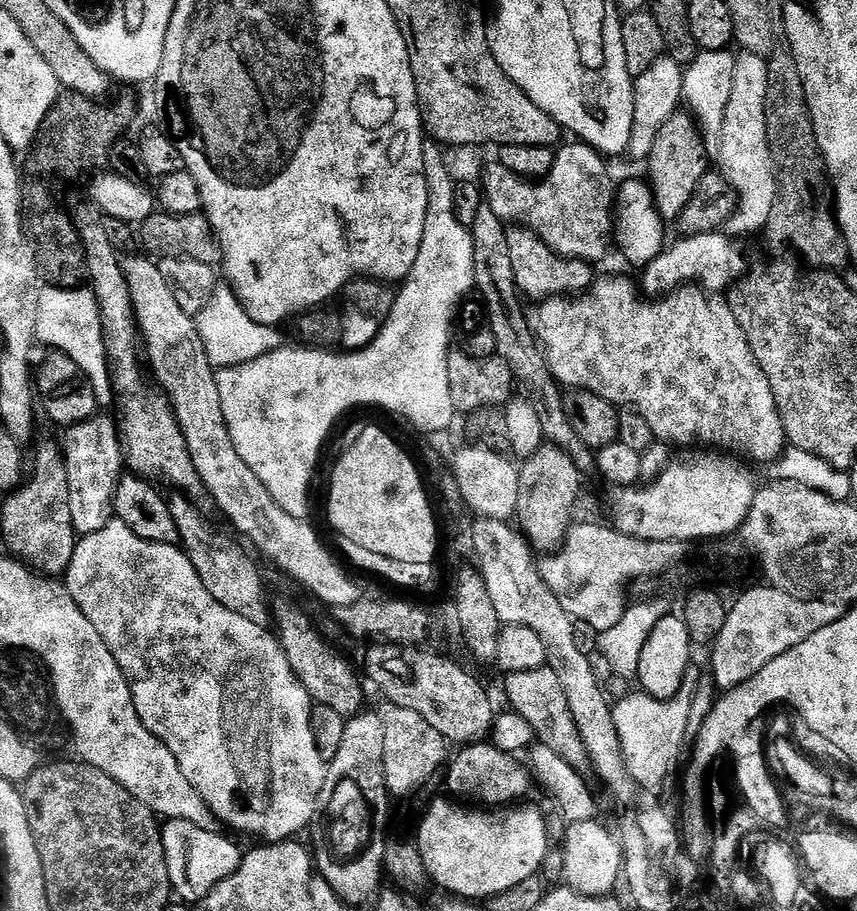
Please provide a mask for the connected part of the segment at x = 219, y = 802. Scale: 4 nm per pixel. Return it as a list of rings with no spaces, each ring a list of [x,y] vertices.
[[[112,518],[97,533],[81,535],[77,539],[73,560],[66,571],[66,578],[68,578],[68,580],[66,579],[68,592],[78,602],[78,606],[86,614],[86,618],[90,618],[90,622],[94,622],[94,626],[100,631],[112,653],[116,655],[120,669],[128,677],[138,714],[145,722],[151,722],[157,729],[164,728],[163,735],[171,741],[178,753],[180,769],[199,789],[212,810],[219,817],[221,815],[226,821],[232,822],[246,832],[254,832],[258,836],[264,835],[263,839],[268,842],[299,837],[299,832],[315,818],[316,811],[318,811],[317,816],[321,811],[322,797],[325,795],[324,784],[329,783],[328,764],[319,752],[316,731],[312,727],[314,701],[306,690],[306,686],[294,674],[279,639],[273,633],[271,636],[265,625],[255,624],[242,614],[228,609],[214,594],[210,594],[183,547],[176,544],[159,544],[142,538],[118,518]]]

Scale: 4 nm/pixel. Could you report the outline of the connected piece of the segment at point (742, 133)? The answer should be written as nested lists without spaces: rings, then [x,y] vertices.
[[[741,51],[736,57],[734,70],[734,88],[730,102],[726,108],[725,126],[721,130],[718,148],[720,148],[720,164],[723,175],[730,181],[732,187],[739,192],[739,207],[735,215],[725,221],[723,231],[733,238],[752,236],[756,232],[756,206],[759,200],[771,201],[778,192],[776,166],[772,163],[772,151],[768,145],[768,127],[766,126],[766,110],[768,109],[768,60],[756,56],[753,52]]]

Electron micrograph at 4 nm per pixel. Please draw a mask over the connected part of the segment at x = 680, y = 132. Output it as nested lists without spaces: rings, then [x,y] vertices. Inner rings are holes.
[[[680,110],[665,123],[654,142],[653,152],[647,158],[647,179],[653,194],[653,201],[665,222],[676,222],[696,191],[700,189],[702,176],[710,172],[708,167],[709,145],[705,141],[700,125],[687,111]]]

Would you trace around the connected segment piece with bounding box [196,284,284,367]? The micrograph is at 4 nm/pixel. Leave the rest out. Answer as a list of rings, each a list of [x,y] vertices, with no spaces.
[[[217,285],[215,294],[202,307],[202,312],[197,313],[196,321],[207,343],[210,361],[214,364],[221,363],[223,367],[245,364],[283,345],[280,330],[275,325],[260,324],[253,319],[239,293],[231,285]]]

